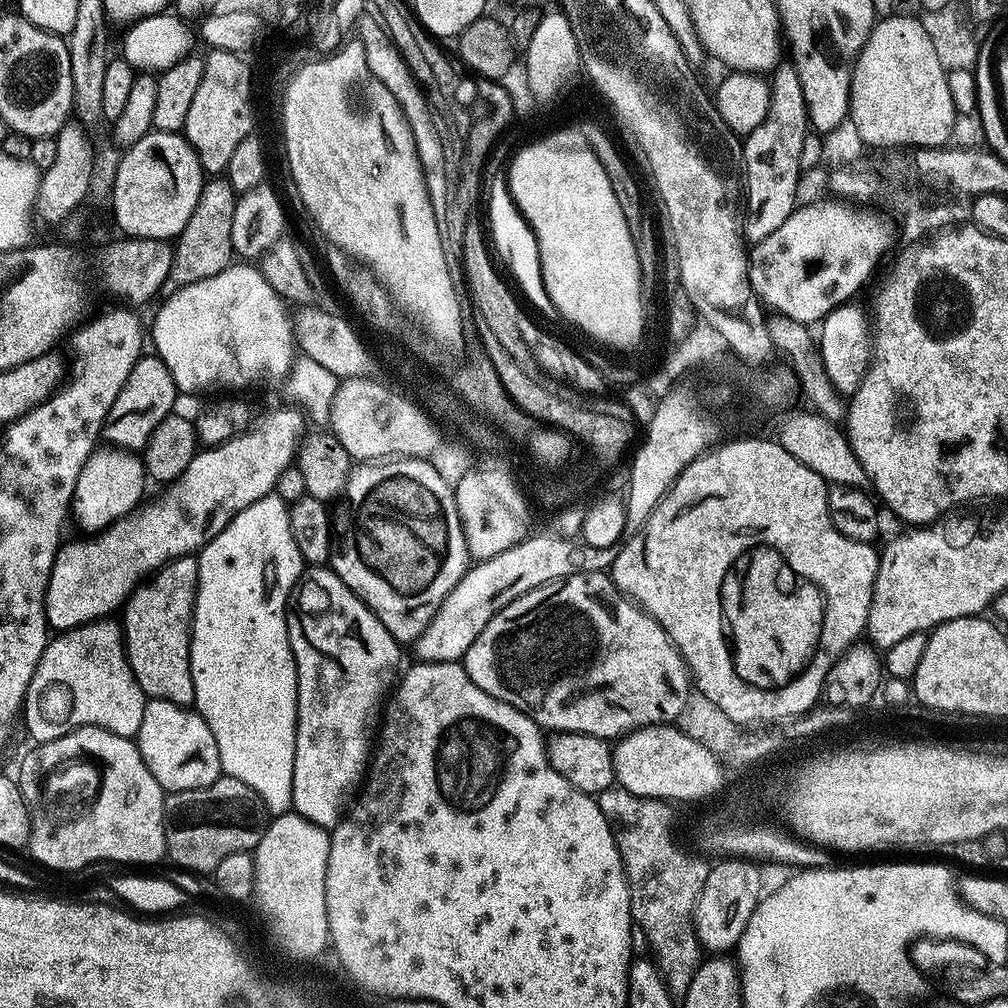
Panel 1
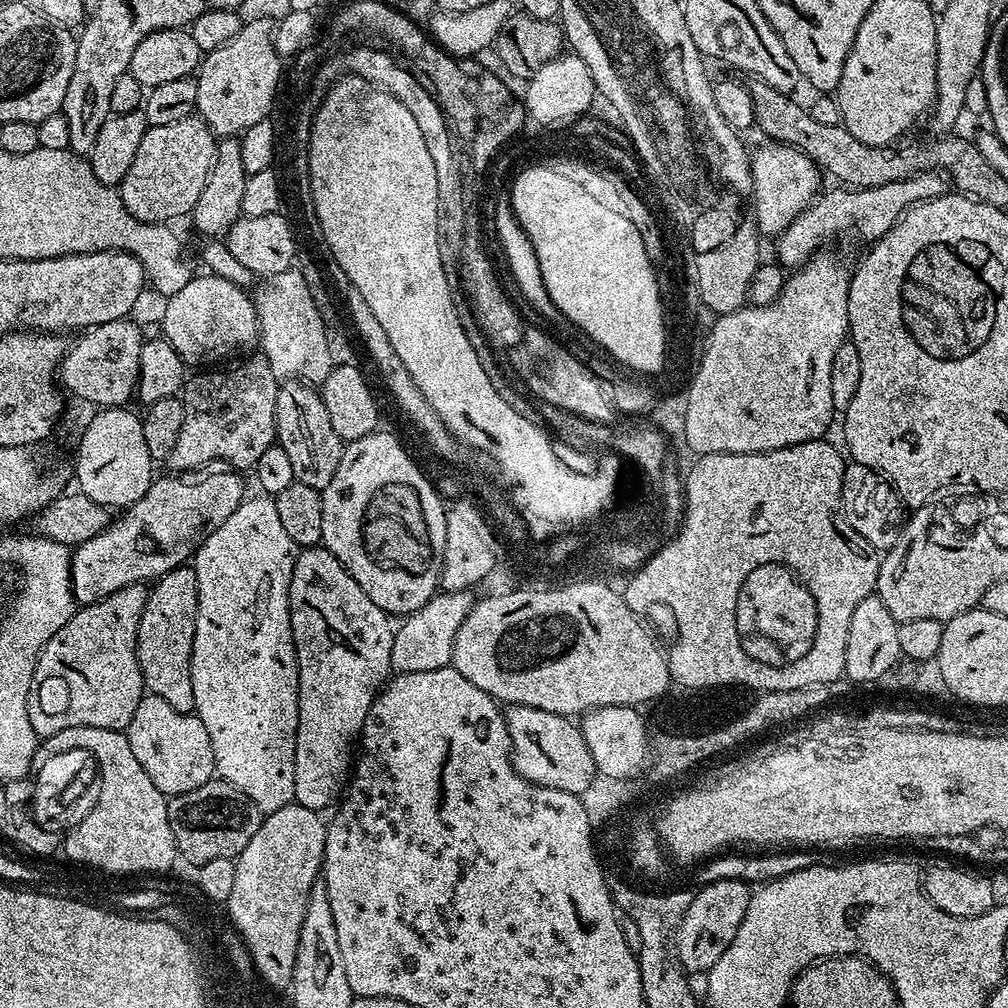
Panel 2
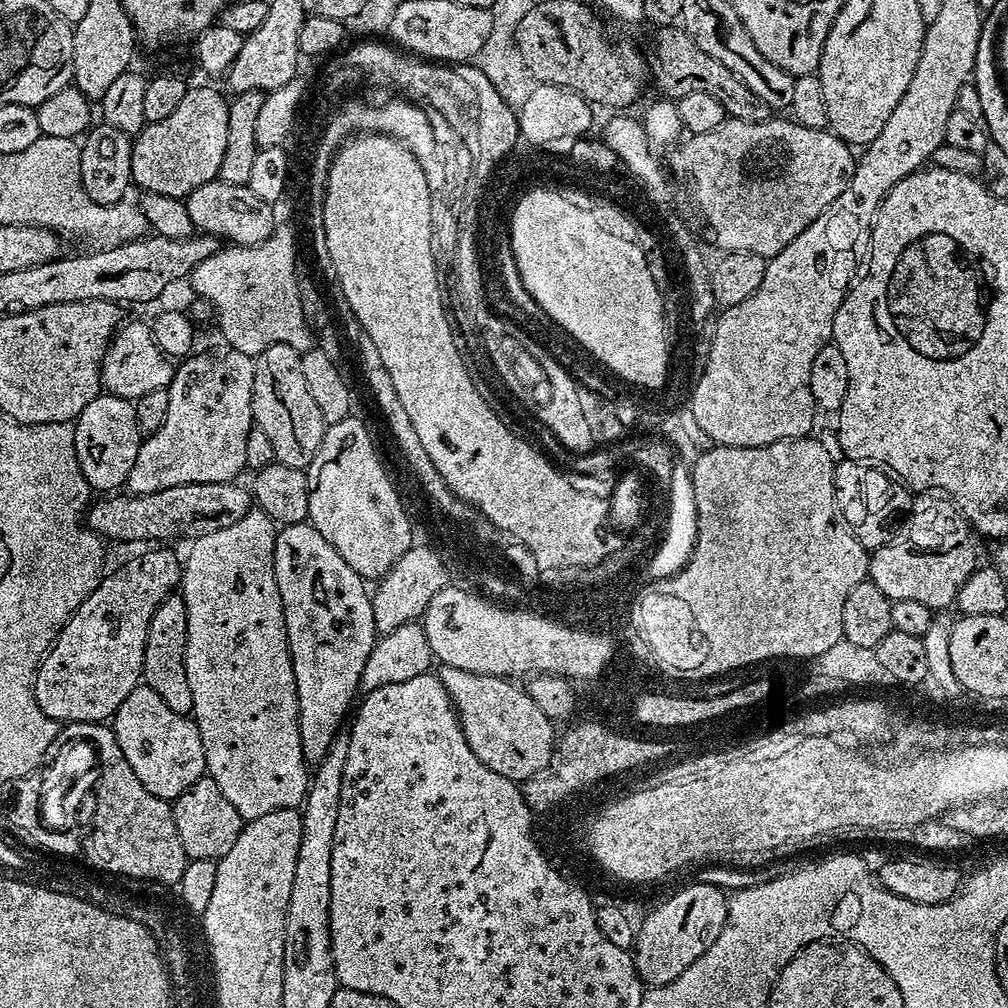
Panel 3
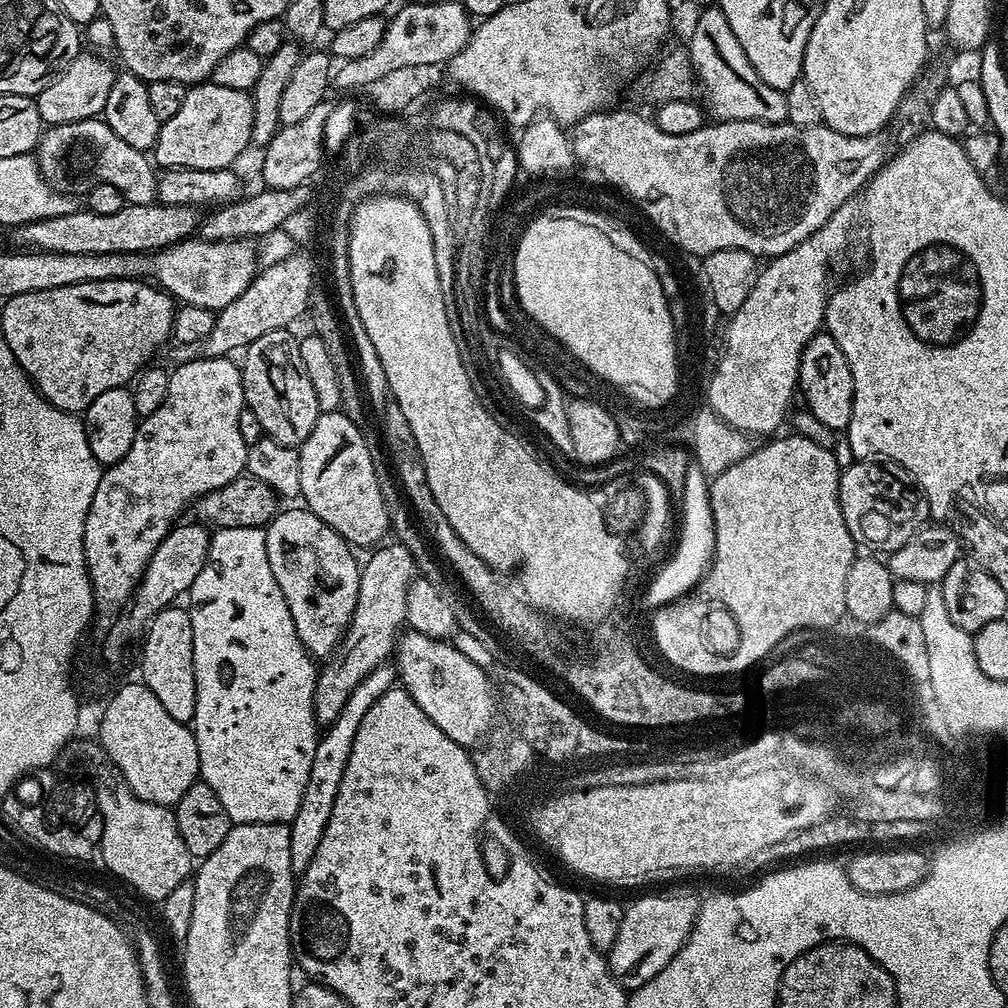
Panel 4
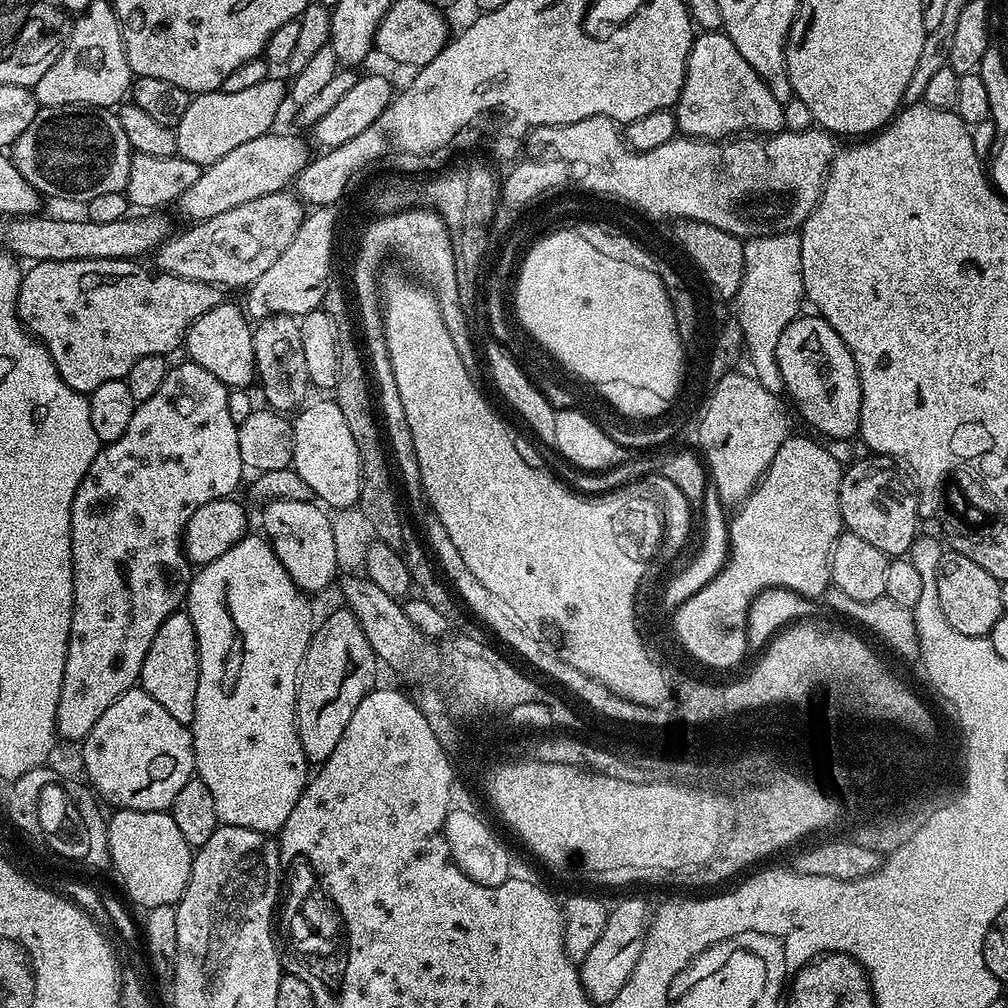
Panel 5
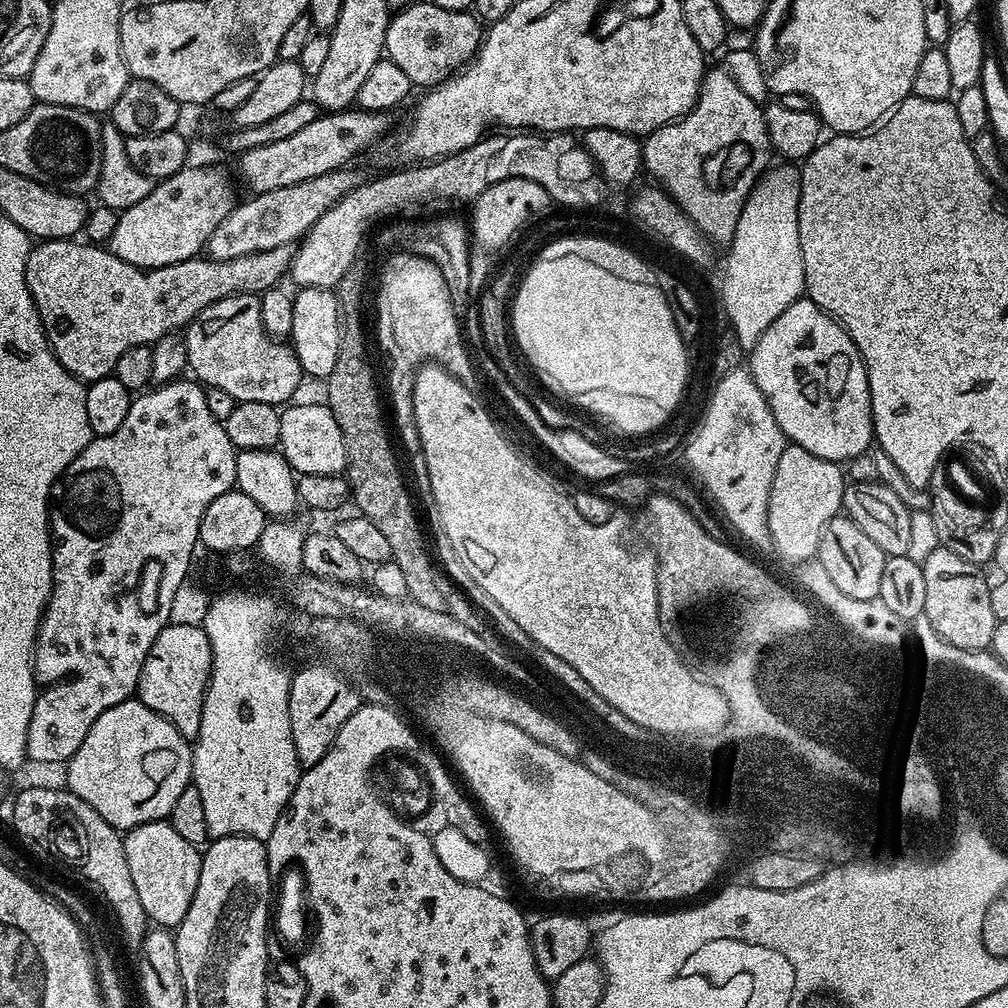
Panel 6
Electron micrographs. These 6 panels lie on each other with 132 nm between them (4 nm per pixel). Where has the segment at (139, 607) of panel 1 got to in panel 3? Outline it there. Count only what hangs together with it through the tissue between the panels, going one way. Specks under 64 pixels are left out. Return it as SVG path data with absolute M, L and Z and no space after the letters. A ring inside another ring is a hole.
M173 594L168 596L154 610L154 618L150 618L150 630L146 634L146 654L144 655L143 683L174 714L188 716L192 711L194 694L190 694L190 682L186 682L186 638L188 637L188 619L186 618L186 606L183 595Z

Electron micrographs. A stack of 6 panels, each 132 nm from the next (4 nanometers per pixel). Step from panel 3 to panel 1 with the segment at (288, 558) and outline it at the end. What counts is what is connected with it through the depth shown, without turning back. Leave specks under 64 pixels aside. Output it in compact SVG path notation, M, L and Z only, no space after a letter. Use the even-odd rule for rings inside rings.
M308 566L296 579L294 589L294 606L288 609L288 641L294 654L296 663L296 673L298 674L298 706L296 707L296 753L294 754L294 782L292 783L292 808L296 815L306 818L310 822L317 824L319 828L328 830L340 823L345 815L346 809L353 803L358 789L366 776L366 769L370 764L370 740L368 744L368 727L377 723L382 712L382 705L386 697L393 691L398 680L398 669L400 664L400 651L402 645L400 641L393 638L390 630L378 622L378 618L363 604L357 596L338 578L338 574L333 572L328 566Z

